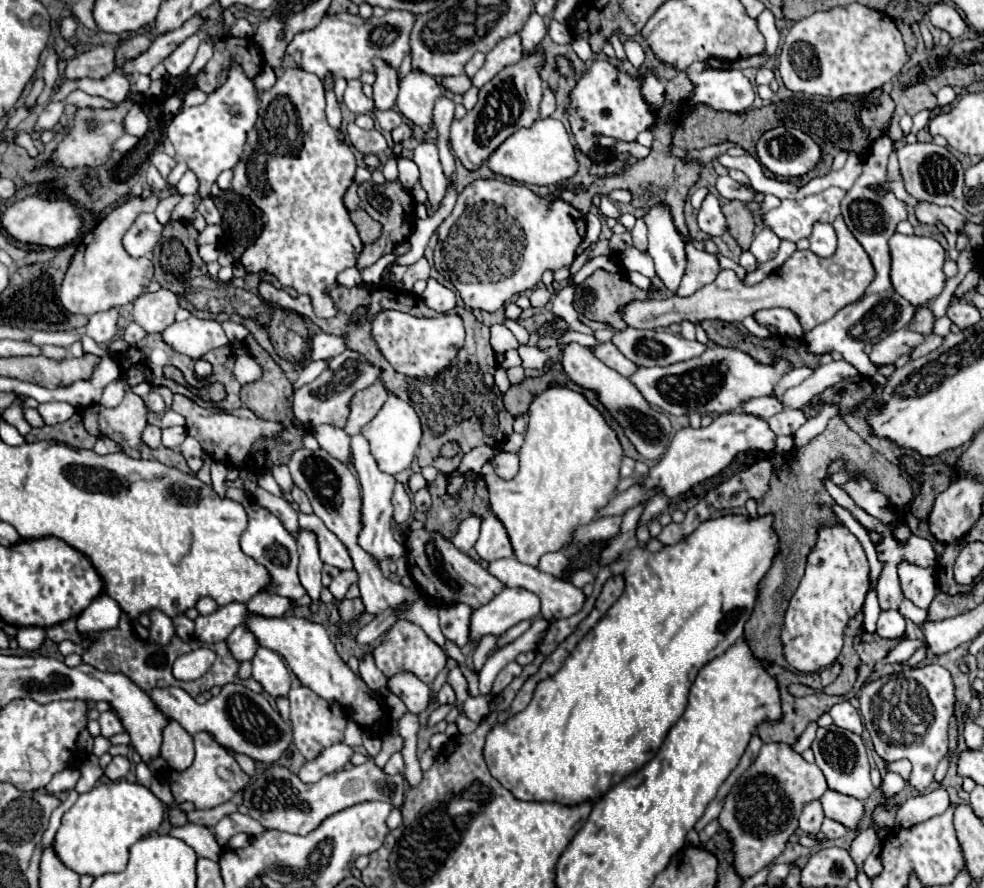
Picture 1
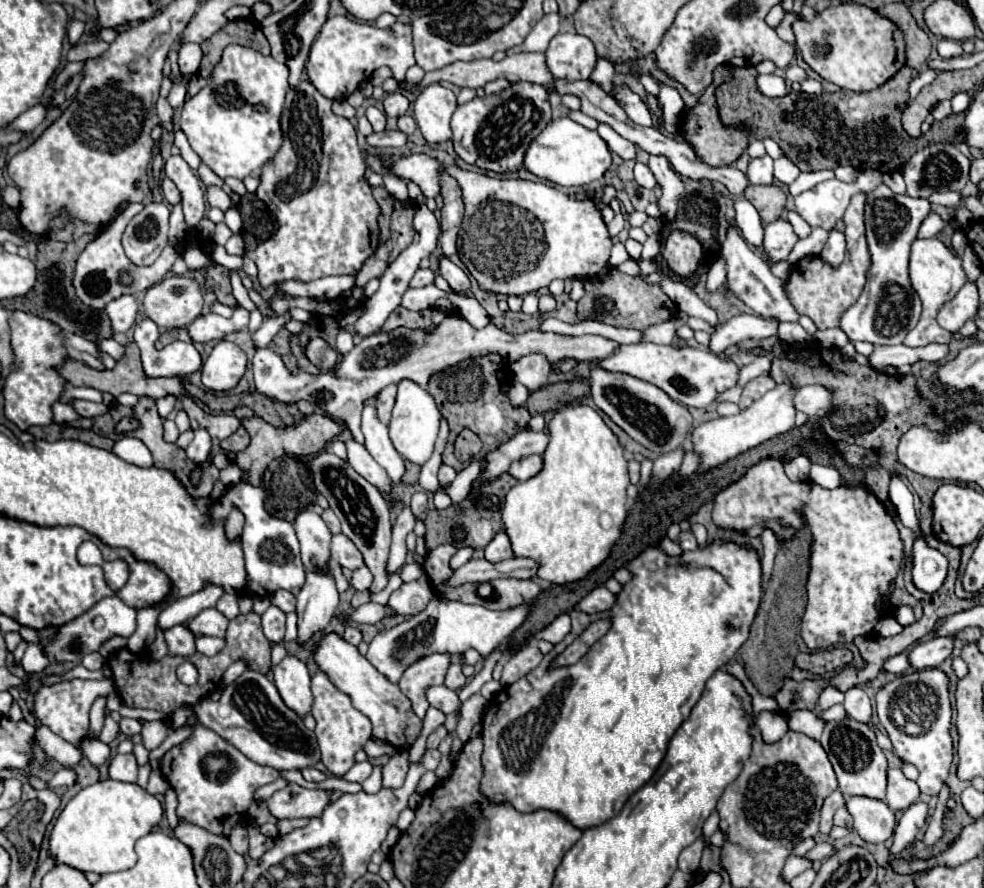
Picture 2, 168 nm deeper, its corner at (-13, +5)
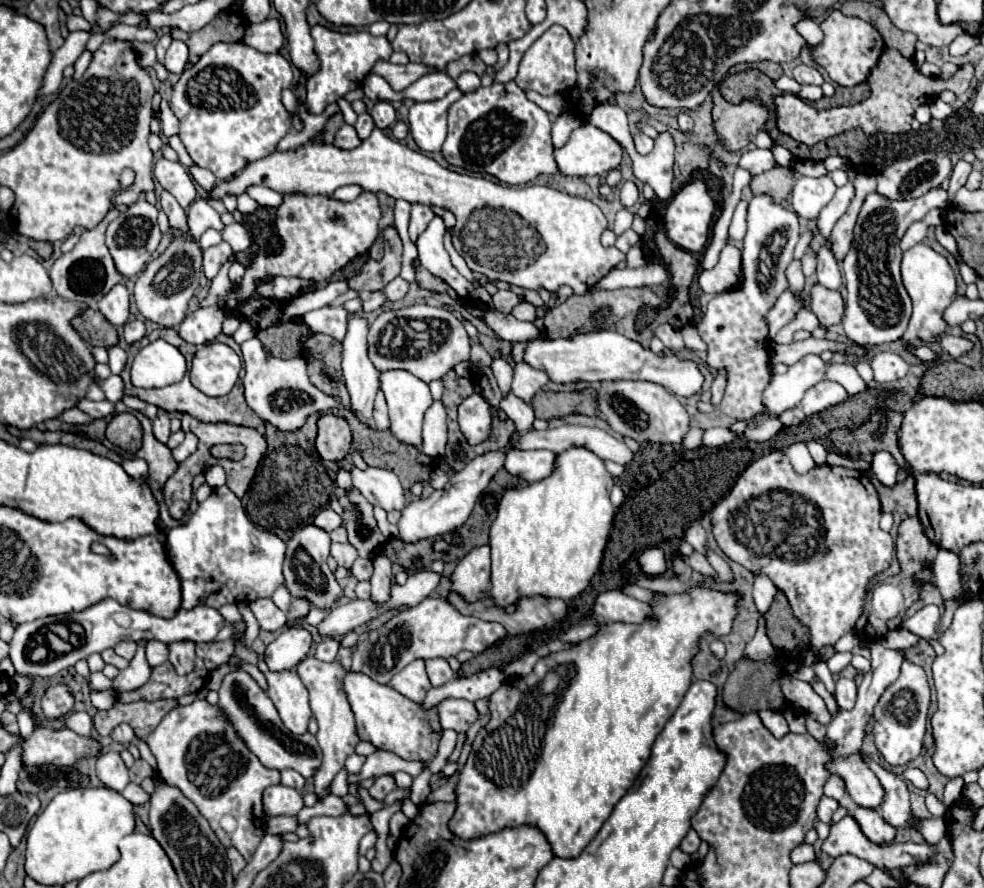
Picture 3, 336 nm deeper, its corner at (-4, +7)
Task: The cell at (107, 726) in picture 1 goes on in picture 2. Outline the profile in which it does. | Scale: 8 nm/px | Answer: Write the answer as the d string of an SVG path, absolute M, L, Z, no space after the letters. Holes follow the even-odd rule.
M121 718L119 728L121 728L121 732L125 736L133 736L133 734L141 732L141 722L139 720L133 720L133 718Z

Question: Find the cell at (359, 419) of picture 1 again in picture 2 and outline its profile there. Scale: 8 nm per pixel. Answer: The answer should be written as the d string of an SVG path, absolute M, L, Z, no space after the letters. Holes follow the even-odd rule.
M389 384L385 390L381 390L377 396L375 396L375 410L377 410L377 418L387 424L389 418L391 418L391 410L393 410L393 404L395 404L395 394L397 394L397 386L395 384Z

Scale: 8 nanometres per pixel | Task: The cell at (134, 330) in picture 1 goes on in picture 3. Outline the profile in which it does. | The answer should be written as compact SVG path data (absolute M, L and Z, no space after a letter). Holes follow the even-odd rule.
M132 320L124 326L124 338L128 344L134 344L134 342L142 340L144 336L146 336L146 328L144 328L142 320Z

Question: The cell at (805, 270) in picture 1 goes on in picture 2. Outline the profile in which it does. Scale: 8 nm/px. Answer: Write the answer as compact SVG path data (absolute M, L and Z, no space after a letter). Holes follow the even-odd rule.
M855 194L851 198L849 208L845 210L845 238L847 238L847 254L841 266L829 266L821 256L805 256L791 266L789 278L785 282L785 294L789 294L791 304L799 314L809 316L819 330L835 328L839 324L841 314L859 298L865 282L867 272L871 268L871 254L865 238L865 224L863 224L863 204L865 194Z

